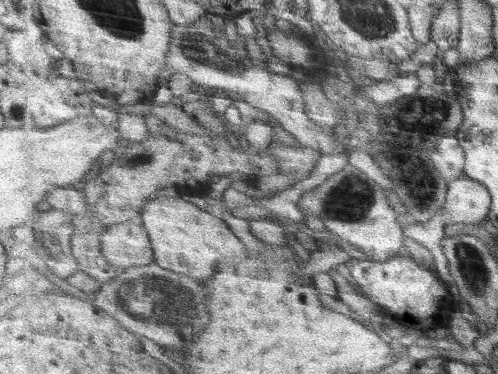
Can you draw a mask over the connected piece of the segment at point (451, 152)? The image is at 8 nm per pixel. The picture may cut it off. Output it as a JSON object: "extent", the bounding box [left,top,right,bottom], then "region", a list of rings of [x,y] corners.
{"extent":[433,134,466,180],"region":[[[456,134],[441,138],[441,143],[437,143],[437,151],[433,151],[433,162],[447,180],[465,176],[466,152]]]}

